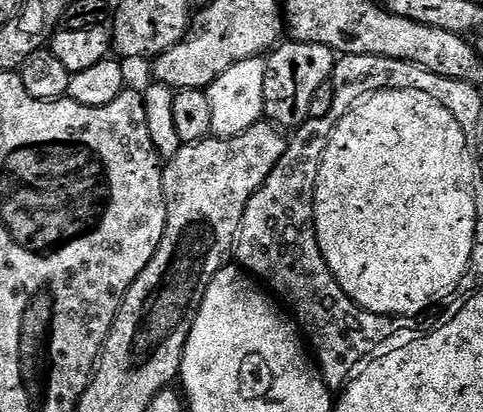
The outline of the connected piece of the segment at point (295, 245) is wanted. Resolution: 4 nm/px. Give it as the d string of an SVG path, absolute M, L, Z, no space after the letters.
M338 97L327 117L308 118L292 132L293 139L291 135L286 142L279 165L271 169L265 184L253 194L251 201L247 201L235 244L236 262L250 276L261 281L266 279L268 290L289 302L288 310L295 316L315 356L316 366L331 389L344 388L354 372L372 356L369 354L376 347L384 348L384 343L397 331L393 324L396 322L390 316L364 311L343 293L319 249L313 224L313 194L321 158L335 125L345 116L346 110L345 99Z

